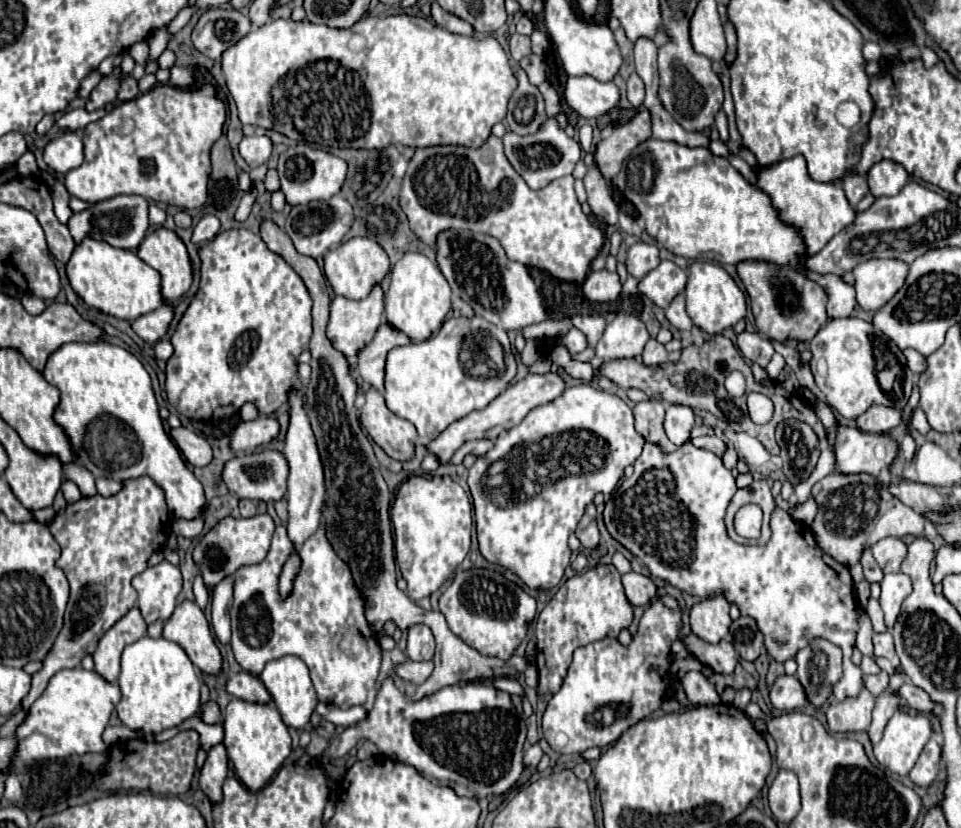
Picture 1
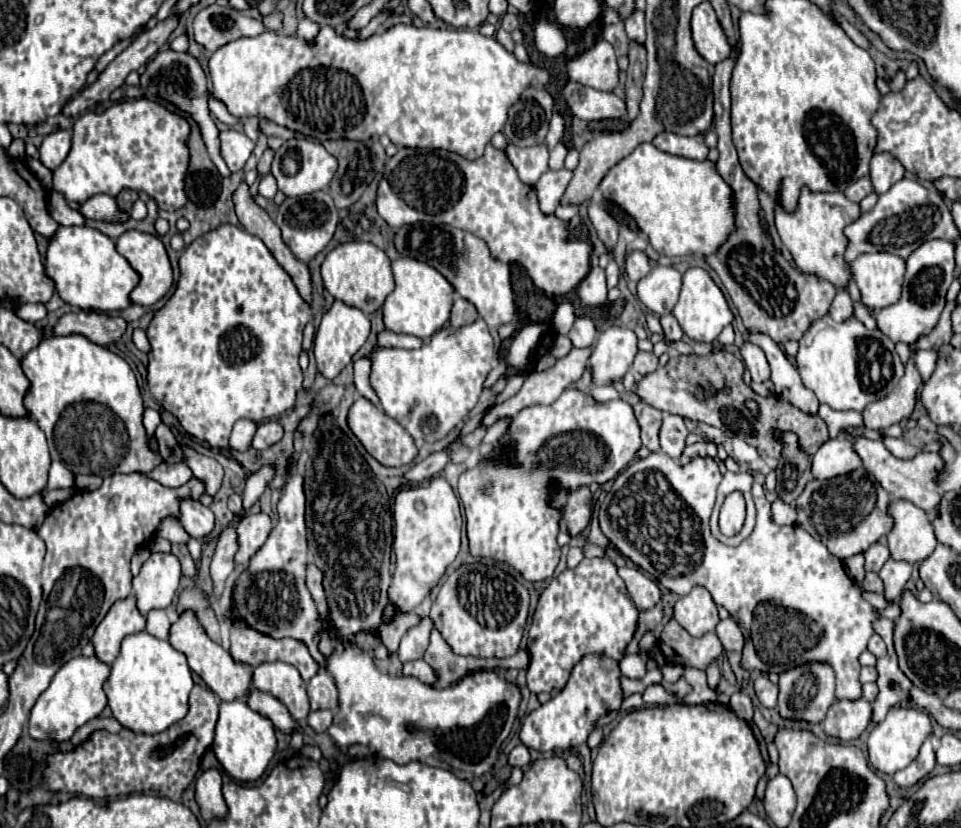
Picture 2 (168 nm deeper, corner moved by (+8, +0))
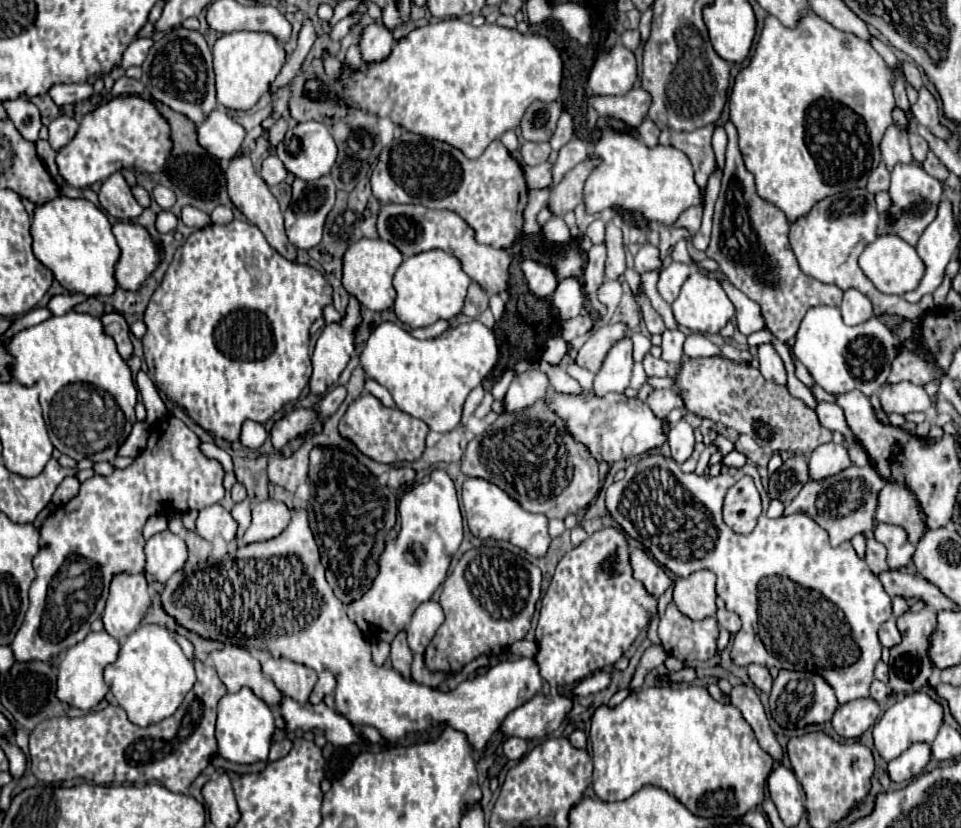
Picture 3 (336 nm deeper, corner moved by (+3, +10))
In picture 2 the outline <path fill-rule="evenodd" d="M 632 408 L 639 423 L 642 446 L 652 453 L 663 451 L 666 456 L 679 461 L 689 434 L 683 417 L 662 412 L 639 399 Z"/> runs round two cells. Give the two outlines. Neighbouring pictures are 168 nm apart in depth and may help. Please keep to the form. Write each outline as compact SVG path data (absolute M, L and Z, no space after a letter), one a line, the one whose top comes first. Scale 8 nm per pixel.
M639 399L632 408L639 423L642 446L647 447L652 453L660 451L659 434L664 412Z
M664 412L659 434L660 451L679 461L686 447L686 438L689 434L682 416Z

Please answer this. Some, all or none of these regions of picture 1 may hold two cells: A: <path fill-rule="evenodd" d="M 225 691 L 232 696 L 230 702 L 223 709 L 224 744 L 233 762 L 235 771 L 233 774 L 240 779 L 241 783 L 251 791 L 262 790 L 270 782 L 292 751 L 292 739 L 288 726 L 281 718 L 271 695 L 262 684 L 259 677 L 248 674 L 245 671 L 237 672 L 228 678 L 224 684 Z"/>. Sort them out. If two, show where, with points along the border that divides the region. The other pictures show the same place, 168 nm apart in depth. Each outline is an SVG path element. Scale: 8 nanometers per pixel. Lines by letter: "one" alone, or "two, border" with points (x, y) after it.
A: two, border (232, 697), (261, 703), (271, 701)

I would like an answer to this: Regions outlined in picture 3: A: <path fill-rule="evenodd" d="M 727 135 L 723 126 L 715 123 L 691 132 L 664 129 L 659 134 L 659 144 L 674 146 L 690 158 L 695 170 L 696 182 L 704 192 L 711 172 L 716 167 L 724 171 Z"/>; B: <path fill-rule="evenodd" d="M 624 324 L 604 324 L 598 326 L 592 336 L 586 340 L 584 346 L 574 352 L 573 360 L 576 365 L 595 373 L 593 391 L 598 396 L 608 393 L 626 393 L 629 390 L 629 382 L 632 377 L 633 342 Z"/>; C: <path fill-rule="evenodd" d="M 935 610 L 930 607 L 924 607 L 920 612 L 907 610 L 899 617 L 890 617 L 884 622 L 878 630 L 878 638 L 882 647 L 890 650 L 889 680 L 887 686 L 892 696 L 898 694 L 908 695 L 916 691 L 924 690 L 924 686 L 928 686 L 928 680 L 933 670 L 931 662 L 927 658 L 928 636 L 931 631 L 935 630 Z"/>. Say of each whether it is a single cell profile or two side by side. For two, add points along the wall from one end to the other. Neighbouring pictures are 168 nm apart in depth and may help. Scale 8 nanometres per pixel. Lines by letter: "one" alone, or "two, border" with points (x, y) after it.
A: two, border (715, 125), (711, 133), (711, 147), (717, 166)
B: two, border (628, 335), (619, 338), (609, 348), (596, 373)
C: two, border (895, 617), (894, 623), (900, 634), (900, 640), (888, 648)

